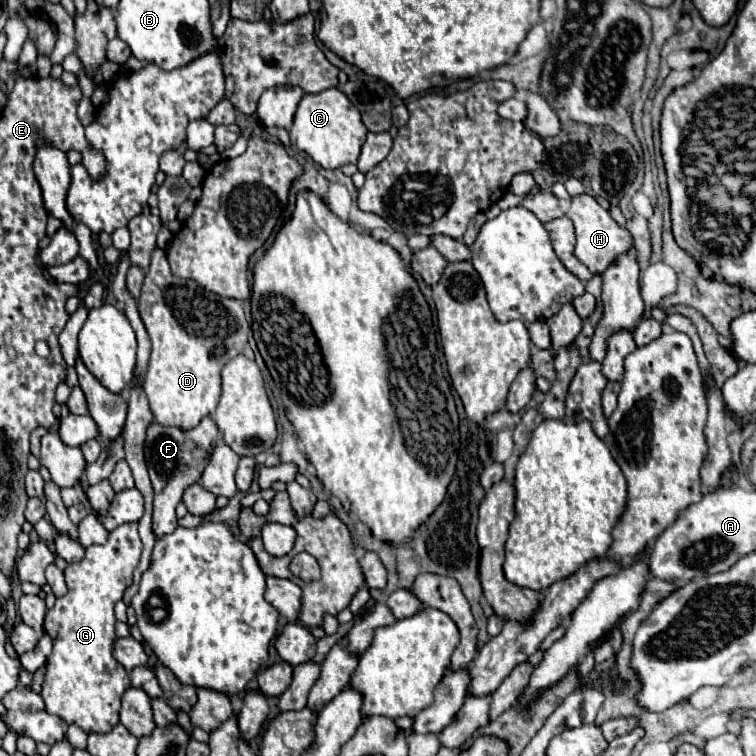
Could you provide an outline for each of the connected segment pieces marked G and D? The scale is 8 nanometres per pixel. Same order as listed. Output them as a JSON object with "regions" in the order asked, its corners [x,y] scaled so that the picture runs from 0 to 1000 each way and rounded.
{"regions":[[[[165,692],[149,700],[139,721],[115,724],[112,737],[104,745],[94,745],[86,753],[86,769],[91,782],[86,790],[78,790],[73,803],[65,806],[60,813],[60,832],[70,845],[70,864],[62,872],[62,890],[54,914],[60,938],[70,946],[78,946],[89,956],[104,959],[115,970],[142,970],[157,956],[160,919],[173,906],[165,882],[149,869],[149,851],[155,845],[152,840],[155,819],[149,813],[149,800],[163,792],[163,782],[173,774],[176,753],[184,745],[187,726],[189,721],[181,705],[181,692]]],[[[205,329],[200,335],[197,358],[192,361],[192,374],[187,380],[184,417],[200,448],[200,475],[192,493],[189,515],[194,520],[205,557],[224,565],[255,567],[271,549],[279,549],[290,533],[295,483],[311,470],[316,470],[327,456],[329,427],[321,414],[321,401],[279,388],[263,380],[258,372],[234,369],[224,356],[218,329]]]]}

